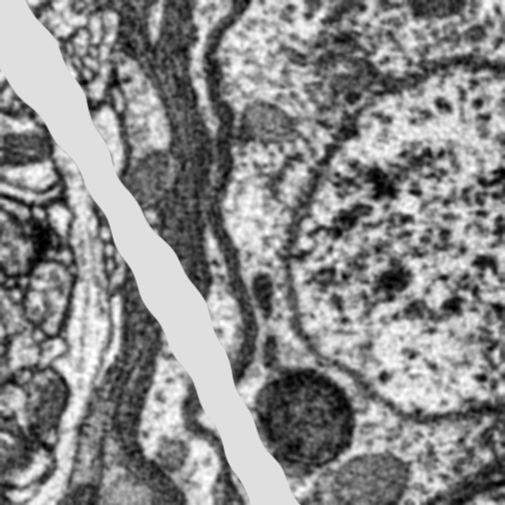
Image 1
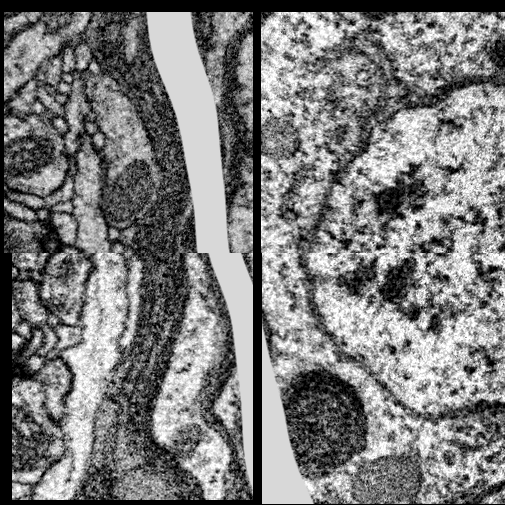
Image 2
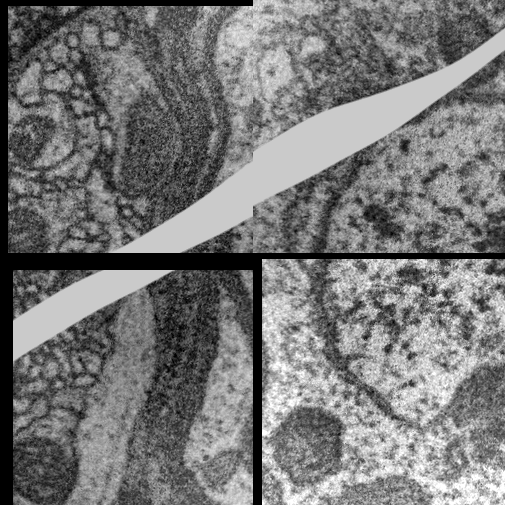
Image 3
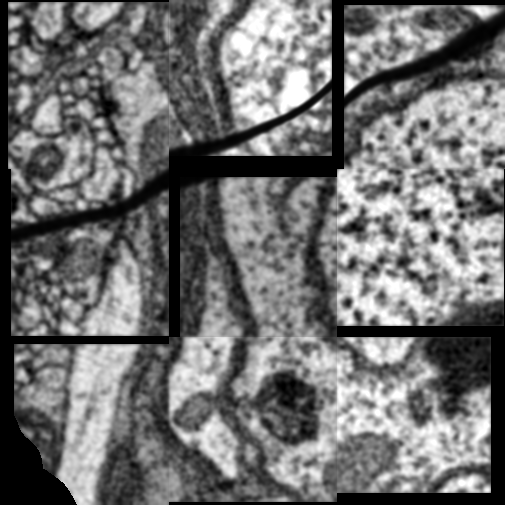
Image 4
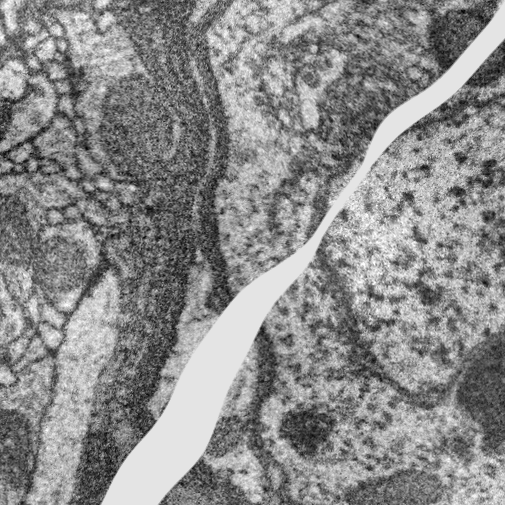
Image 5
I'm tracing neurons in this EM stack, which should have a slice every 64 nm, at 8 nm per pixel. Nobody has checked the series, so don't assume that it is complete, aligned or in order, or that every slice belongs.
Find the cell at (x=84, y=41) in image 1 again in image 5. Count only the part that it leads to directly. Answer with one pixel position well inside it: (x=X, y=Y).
(x=45, y=51)

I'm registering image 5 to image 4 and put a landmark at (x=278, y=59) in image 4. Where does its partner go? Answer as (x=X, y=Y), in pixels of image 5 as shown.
(x=255, y=45)

